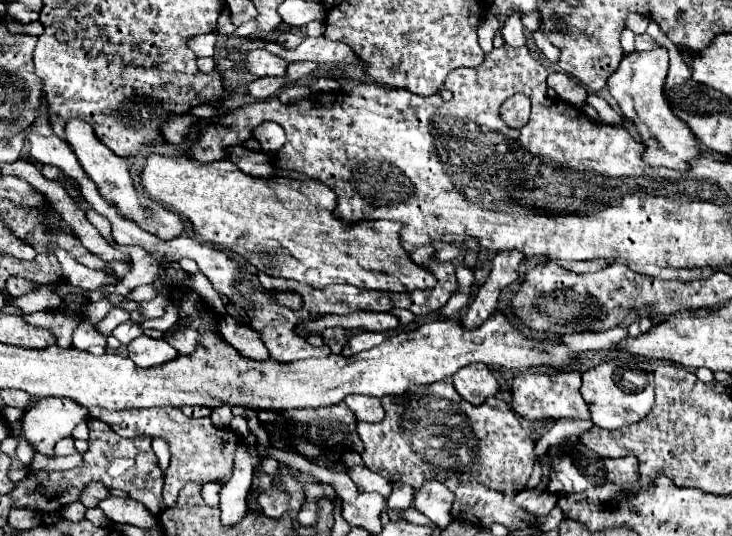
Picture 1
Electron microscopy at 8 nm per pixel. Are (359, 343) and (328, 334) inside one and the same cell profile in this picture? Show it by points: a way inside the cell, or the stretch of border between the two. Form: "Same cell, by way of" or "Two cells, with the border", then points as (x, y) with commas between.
Two cells, with the border (341, 354), (348, 340), (363, 331)

